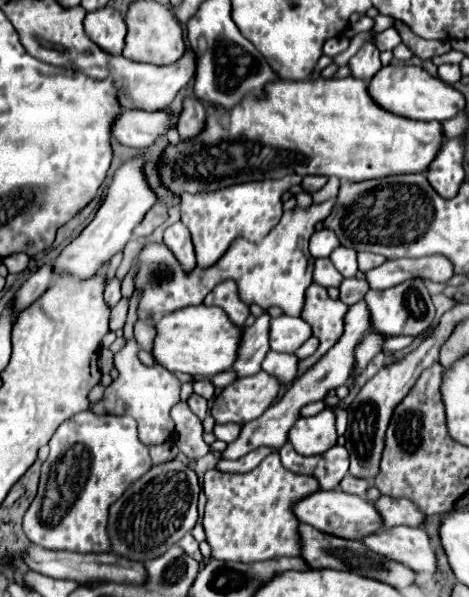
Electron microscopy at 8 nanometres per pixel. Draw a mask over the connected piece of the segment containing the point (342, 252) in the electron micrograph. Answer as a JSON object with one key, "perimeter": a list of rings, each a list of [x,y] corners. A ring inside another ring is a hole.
{"perimeter":[[[338,247],[332,251],[330,255],[334,267],[344,275],[344,277],[354,277],[358,271],[358,263],[356,263],[356,251],[348,249],[348,247]]]}

